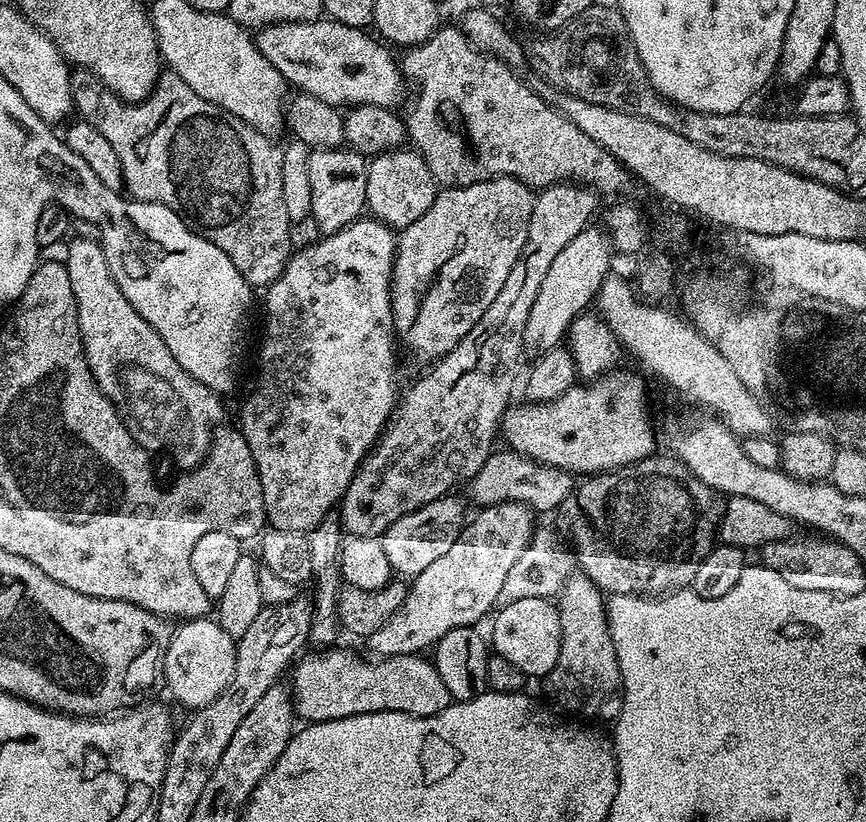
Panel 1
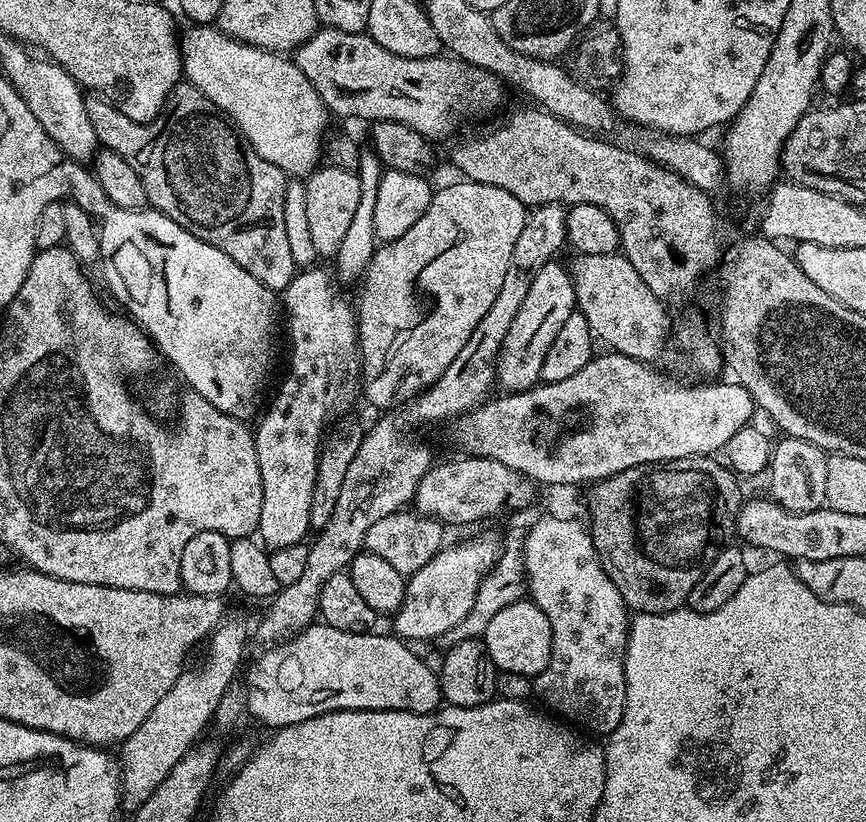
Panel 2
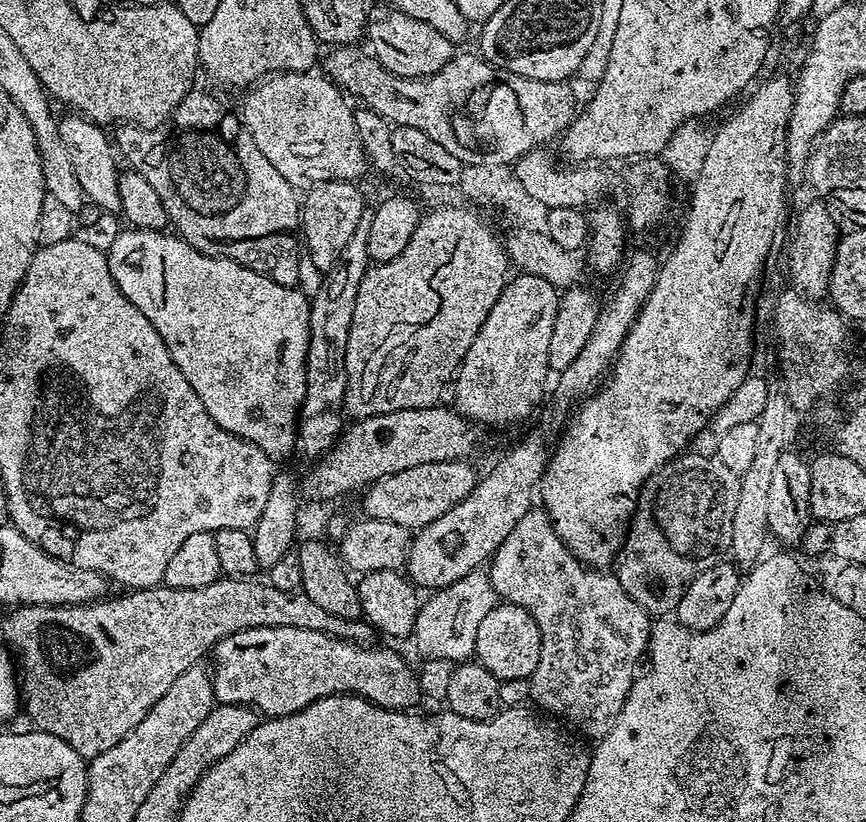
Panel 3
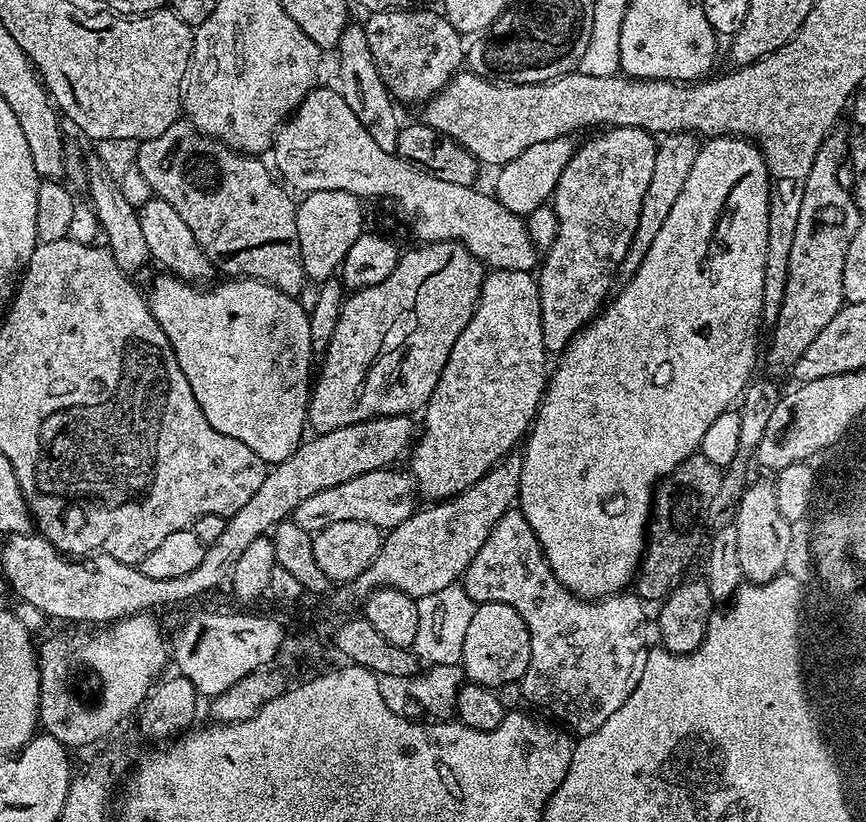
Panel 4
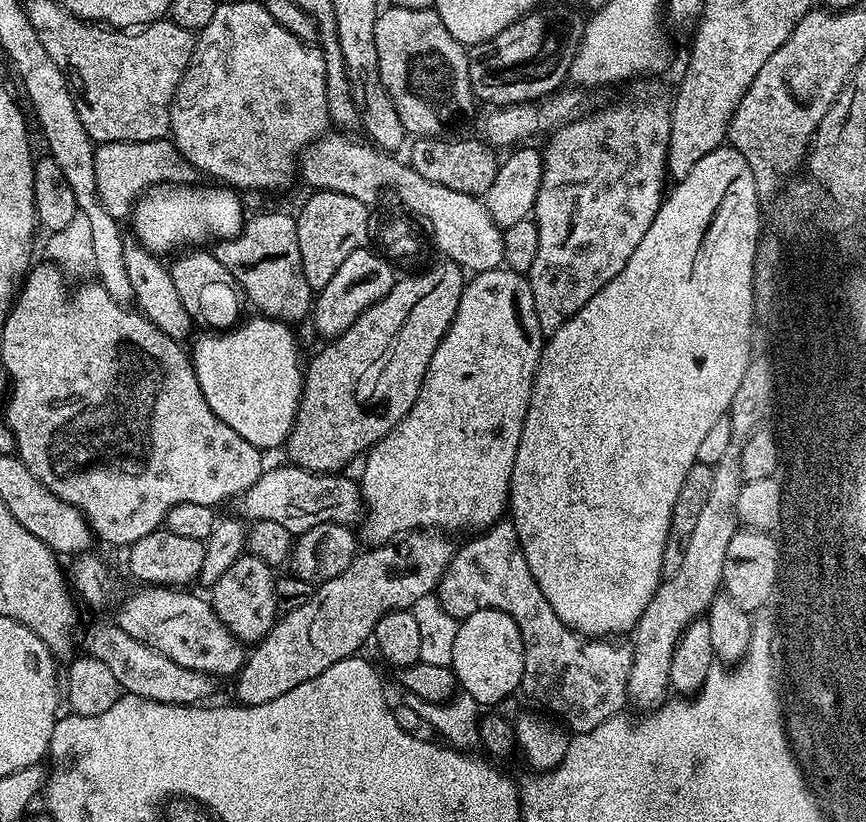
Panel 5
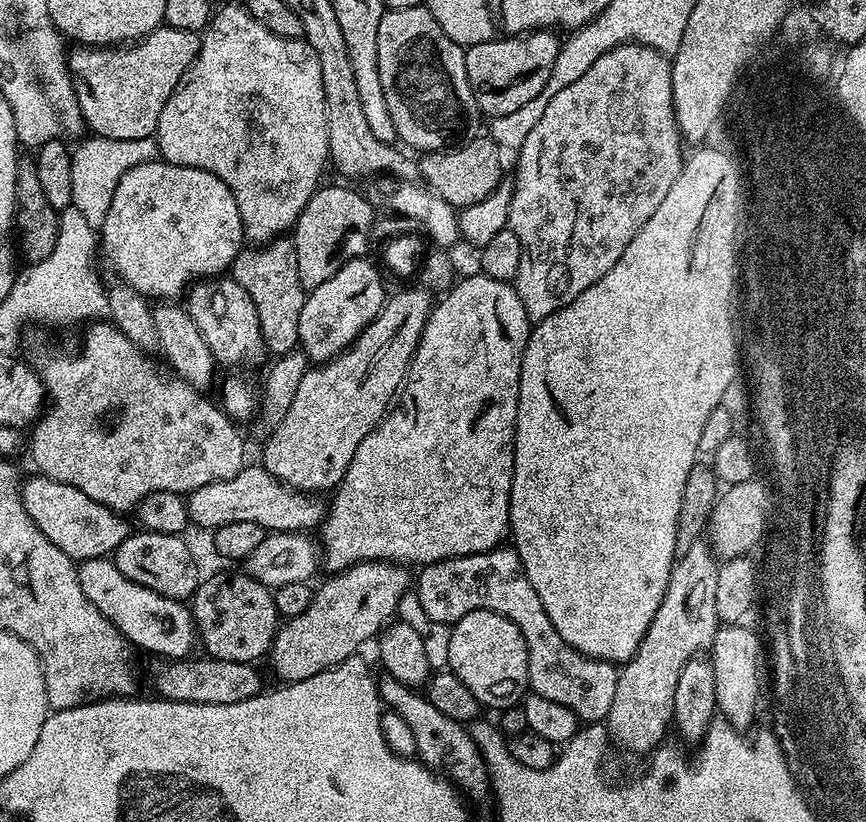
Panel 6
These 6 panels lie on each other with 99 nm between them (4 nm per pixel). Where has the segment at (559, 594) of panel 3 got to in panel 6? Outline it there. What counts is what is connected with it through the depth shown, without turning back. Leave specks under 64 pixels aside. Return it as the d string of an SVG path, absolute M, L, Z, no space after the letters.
M501 546L482 554L440 560L437 564L423 565L419 572L414 591L418 602L422 602L422 610L434 622L451 626L479 608L508 616L526 642L529 689L537 696L550 698L550 702L558 702L558 706L566 706L566 710L574 710L577 721L607 721L610 706L614 706L614 694L618 694L617 665L574 650L554 630L554 622L550 622L550 614L542 607L542 598L534 594L534 586L526 578L515 547Z

